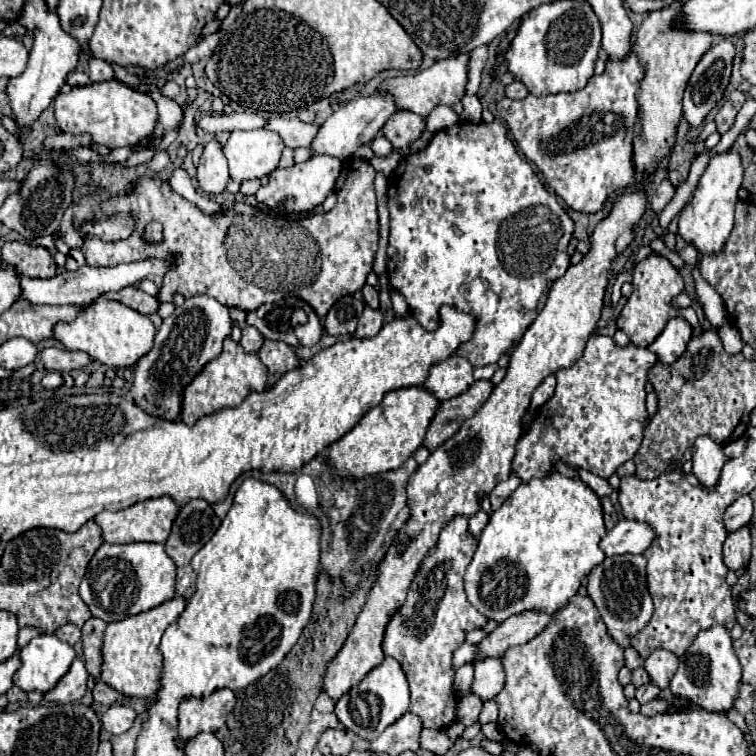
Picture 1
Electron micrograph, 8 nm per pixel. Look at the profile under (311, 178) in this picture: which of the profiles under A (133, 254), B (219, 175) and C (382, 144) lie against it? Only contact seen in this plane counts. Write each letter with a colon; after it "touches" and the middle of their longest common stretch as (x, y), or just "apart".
A: touches (338, 176)
B: apart
C: apart

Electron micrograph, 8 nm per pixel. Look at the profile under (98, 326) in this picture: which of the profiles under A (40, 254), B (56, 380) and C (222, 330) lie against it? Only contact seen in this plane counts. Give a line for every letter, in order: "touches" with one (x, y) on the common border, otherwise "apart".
A: apart
B: apart
C: touches (149, 350)

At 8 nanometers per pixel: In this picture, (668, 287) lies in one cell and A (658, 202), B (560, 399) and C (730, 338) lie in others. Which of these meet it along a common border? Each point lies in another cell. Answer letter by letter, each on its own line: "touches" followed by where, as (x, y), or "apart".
A: apart
B: touches (637, 346)
C: apart

